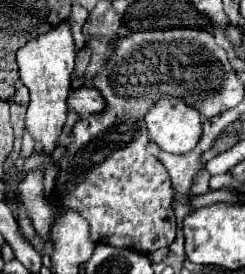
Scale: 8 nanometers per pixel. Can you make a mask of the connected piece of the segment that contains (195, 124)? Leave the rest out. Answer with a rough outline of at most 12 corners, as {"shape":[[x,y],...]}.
{"shape":[[163,98],[145,116],[149,138],[171,154],[201,140],[201,114]]}

